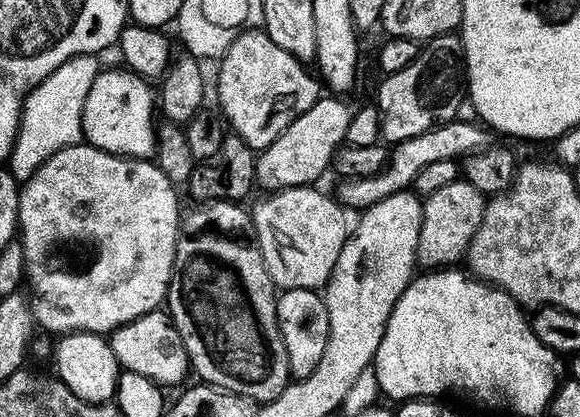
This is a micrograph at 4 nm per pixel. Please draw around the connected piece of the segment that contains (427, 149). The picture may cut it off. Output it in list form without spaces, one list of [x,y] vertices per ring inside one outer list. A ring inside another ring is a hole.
[[[464,119],[451,120],[449,124],[441,124],[438,128],[426,130],[426,134],[420,134],[415,138],[407,139],[404,143],[395,145],[384,170],[376,175],[371,175],[370,178],[341,181],[336,198],[347,209],[363,210],[370,205],[377,204],[390,194],[409,189],[414,178],[417,177],[418,171],[425,166],[430,166],[430,162],[459,161],[470,155],[471,152],[479,152],[489,143],[487,136],[489,133],[479,123],[471,124],[470,121]]]

